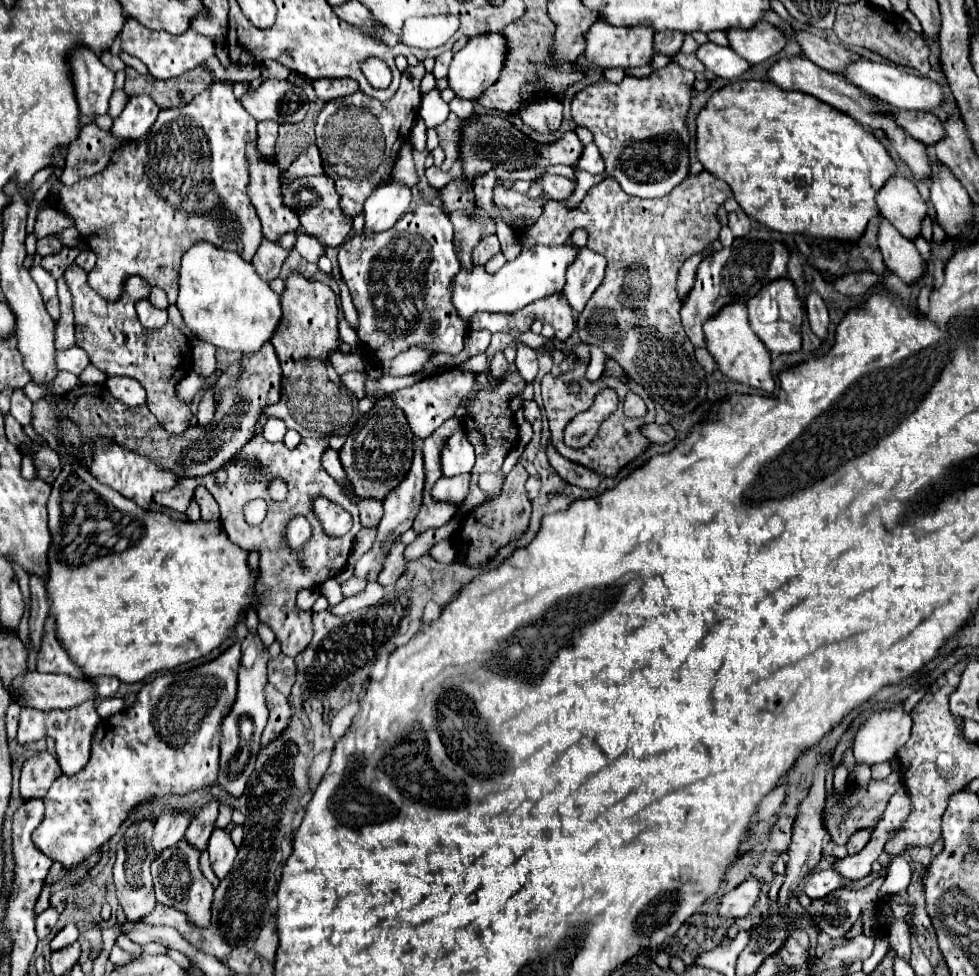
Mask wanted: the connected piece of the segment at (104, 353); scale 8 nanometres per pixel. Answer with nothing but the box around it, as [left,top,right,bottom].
[64,264,192,434]

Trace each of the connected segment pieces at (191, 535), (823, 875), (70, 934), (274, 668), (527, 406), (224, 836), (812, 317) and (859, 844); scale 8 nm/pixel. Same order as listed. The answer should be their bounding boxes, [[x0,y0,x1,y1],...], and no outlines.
[[46,416,256,684],[804,870,854,898],[50,924,78,952],[268,654,296,696],[522,400,542,431],[208,828,238,880],[806,290,828,338],[848,830,870,854]]

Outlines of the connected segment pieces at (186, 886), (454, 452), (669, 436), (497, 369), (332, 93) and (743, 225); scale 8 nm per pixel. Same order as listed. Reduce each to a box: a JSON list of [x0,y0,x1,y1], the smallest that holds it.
[[152,840,214,926],[442,432,474,476],[640,424,674,444],[490,352,508,380],[312,78,358,102],[728,210,750,236]]

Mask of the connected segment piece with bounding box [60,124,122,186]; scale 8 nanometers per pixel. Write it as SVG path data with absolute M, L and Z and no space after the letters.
M96 124L82 126L78 138L68 146L66 166L60 174L60 182L70 186L82 176L92 176L94 172L100 172L102 168L106 168L114 148L118 146L122 146L122 142L114 140L110 132L100 130Z

